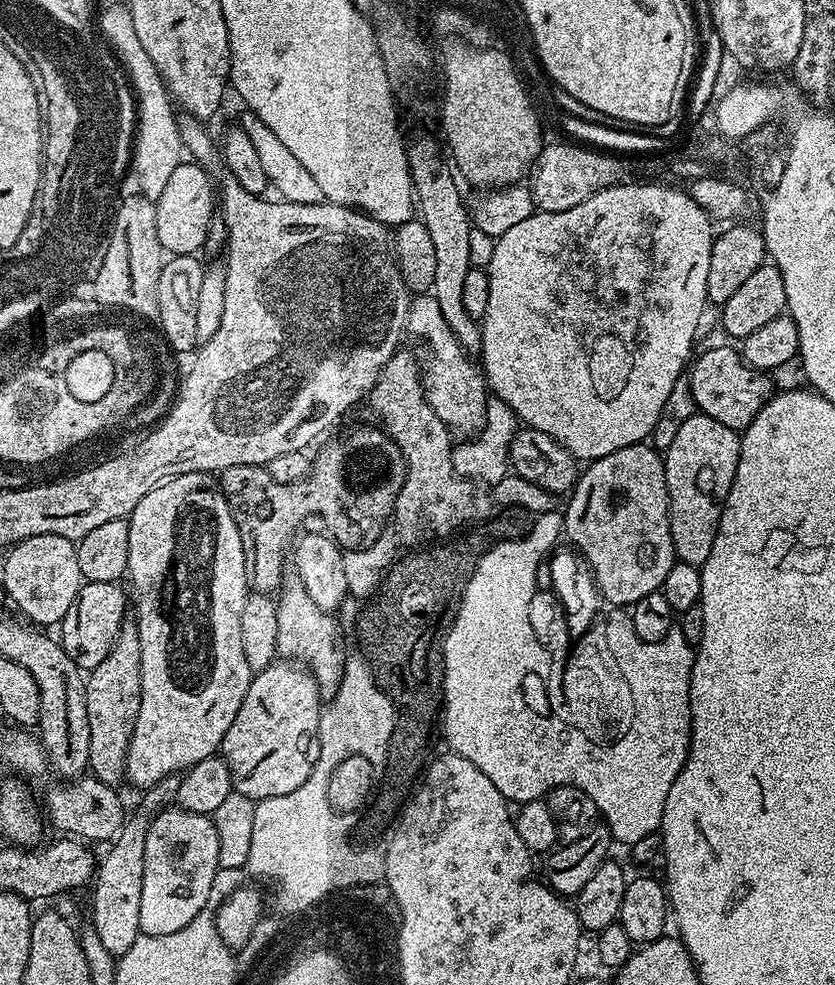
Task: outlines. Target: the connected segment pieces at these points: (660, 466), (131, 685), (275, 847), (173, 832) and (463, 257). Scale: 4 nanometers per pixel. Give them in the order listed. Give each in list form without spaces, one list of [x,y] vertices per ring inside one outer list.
[[[641,442],[634,446],[626,446],[622,450],[614,450],[614,454],[606,454],[602,458],[591,461],[588,468],[579,473],[576,487],[572,489],[567,497],[568,509],[563,509],[564,517],[563,535],[572,539],[571,547],[583,556],[588,567],[591,569],[595,579],[595,585],[599,595],[605,601],[608,600],[612,606],[631,606],[638,602],[638,598],[646,598],[646,594],[660,591],[662,582],[666,574],[670,574],[670,566],[674,562],[674,553],[672,551],[672,535],[670,534],[670,522],[668,521],[668,487],[666,486],[666,470],[664,469],[664,457],[657,449],[653,448],[651,443]]]
[[[125,619],[120,627],[118,638],[114,646],[110,646],[110,654],[98,662],[87,673],[84,682],[86,694],[86,722],[90,722],[90,758],[88,759],[88,772],[102,783],[111,786],[119,785],[119,780],[125,779],[126,754],[130,746],[130,738],[134,734],[134,722],[138,718],[140,709],[140,691],[142,690],[142,644],[138,642],[138,626],[135,619]]]
[[[349,655],[344,662],[344,677],[320,714],[320,753],[314,770],[298,790],[278,798],[266,798],[256,804],[254,830],[246,869],[251,873],[279,877],[279,905],[298,909],[320,893],[352,881],[372,880],[380,863],[371,856],[344,848],[345,817],[332,808],[327,798],[327,784],[335,768],[352,753],[367,753],[368,743],[384,728],[386,697],[375,684],[365,682],[352,688],[351,676],[369,675],[363,655]]]
[[[169,806],[158,812],[146,830],[146,854],[142,870],[142,906],[138,926],[146,936],[175,934],[205,910],[210,886],[219,870],[219,834],[212,816]]]
[[[416,136],[410,140],[407,149],[412,187],[418,201],[418,216],[424,221],[426,230],[430,230],[430,239],[434,241],[434,282],[430,293],[438,300],[447,326],[464,351],[468,354],[479,353],[481,325],[472,320],[470,314],[466,314],[466,308],[462,305],[462,285],[468,269],[473,267],[470,260],[470,232],[473,223],[469,209],[466,202],[464,206],[464,200],[460,197],[460,188],[456,185],[457,177],[442,148],[440,153],[440,148],[434,141]]]

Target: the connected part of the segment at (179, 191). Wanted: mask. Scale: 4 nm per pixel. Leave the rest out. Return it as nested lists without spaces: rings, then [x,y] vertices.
[[[182,162],[178,166],[178,170],[174,170],[174,174],[170,174],[170,178],[166,181],[166,186],[162,190],[162,194],[155,200],[156,206],[156,229],[158,230],[158,242],[164,248],[165,253],[172,256],[190,256],[199,253],[199,248],[203,249],[208,240],[208,227],[214,219],[214,180],[209,173],[205,172],[199,164],[195,162]]]

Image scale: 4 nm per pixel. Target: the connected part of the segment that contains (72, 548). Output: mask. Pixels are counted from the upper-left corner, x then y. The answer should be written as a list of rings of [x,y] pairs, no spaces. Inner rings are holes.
[[[42,534],[17,540],[7,552],[8,557],[4,560],[4,588],[9,598],[20,607],[19,615],[36,626],[59,625],[66,610],[70,610],[70,602],[74,602],[82,583],[76,544],[61,536]]]

